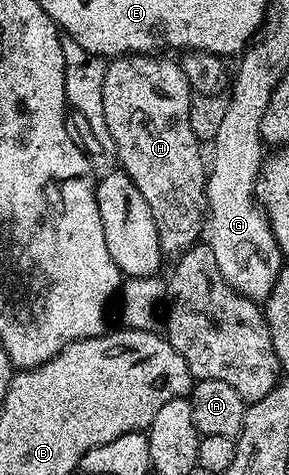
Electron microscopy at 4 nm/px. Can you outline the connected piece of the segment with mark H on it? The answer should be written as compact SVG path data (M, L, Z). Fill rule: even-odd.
M129 54L127 56L122 56L116 59L113 59L111 63L109 63L105 70L105 81L102 85L102 101L103 101L103 113L106 116L106 125L107 129L110 132L110 135L114 142L116 143L114 149L114 156L117 156L120 159L119 167L122 171L130 177L130 179L134 182L134 186L138 186L138 190L142 190L142 198L146 198L146 202L150 202L150 210L154 214L154 222L158 226L158 234L160 235L160 249L166 254L172 254L172 252L176 252L175 254L183 254L188 251L189 248L192 247L193 244L197 243L201 239L202 229L206 224L206 217L208 214L208 199L206 198L206 194L204 193L204 181L206 179L206 156L200 153L200 148L202 148L201 141L196 139L196 135L194 134L194 130L190 130L190 106L192 105L192 97L194 95L191 86L187 82L186 74L183 73L181 65L177 63L176 60L160 60L164 58L157 58L152 54Z

